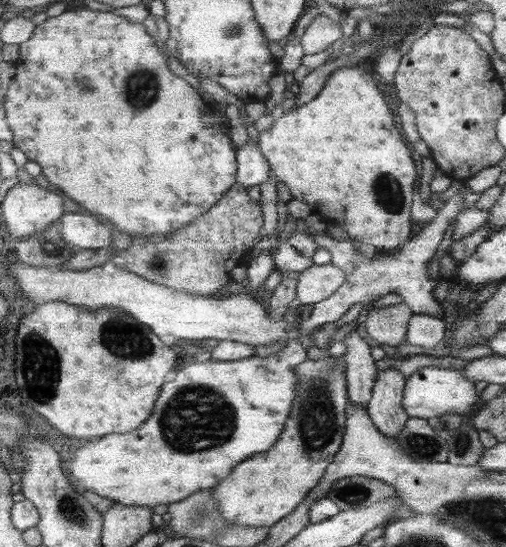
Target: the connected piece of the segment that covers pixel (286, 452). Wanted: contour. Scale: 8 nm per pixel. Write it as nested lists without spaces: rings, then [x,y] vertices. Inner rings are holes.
[[[329,356],[322,360],[308,359],[296,369],[300,375],[298,396],[279,443],[270,452],[250,456],[240,463],[216,488],[220,508],[234,525],[276,526],[298,510],[343,450],[351,406],[347,368],[340,368],[336,358]]]

